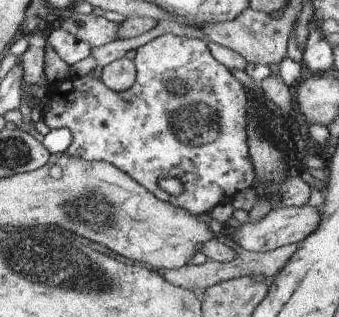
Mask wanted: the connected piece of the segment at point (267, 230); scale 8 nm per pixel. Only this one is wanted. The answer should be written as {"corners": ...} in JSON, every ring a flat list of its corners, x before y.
{"corners":[[308,204,298,207,281,206,278,208,272,208,264,219,252,223,252,221,246,221,246,223,240,225,232,235,230,239,234,239,237,248,244,249,252,252,268,252,278,247,284,247,284,245,290,245,304,241,310,233,314,233,315,229,318,229,322,221,320,217,320,206,314,207]]}

